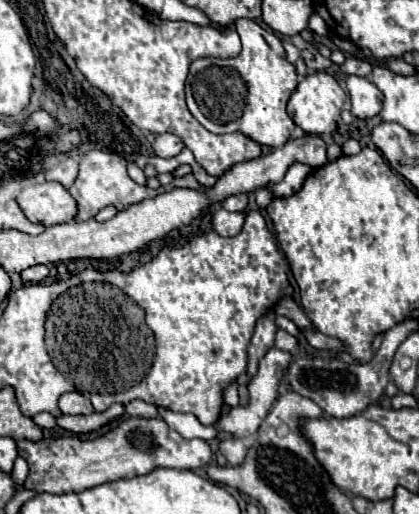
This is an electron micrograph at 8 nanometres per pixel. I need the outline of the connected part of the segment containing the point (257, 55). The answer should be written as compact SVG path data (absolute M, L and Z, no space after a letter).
M240 18L236 30L242 40L242 52L236 58L200 58L192 62L186 80L188 110L214 134L242 132L256 144L278 148L288 142L296 126L286 112L286 102L298 84L296 70L268 46L260 24Z

